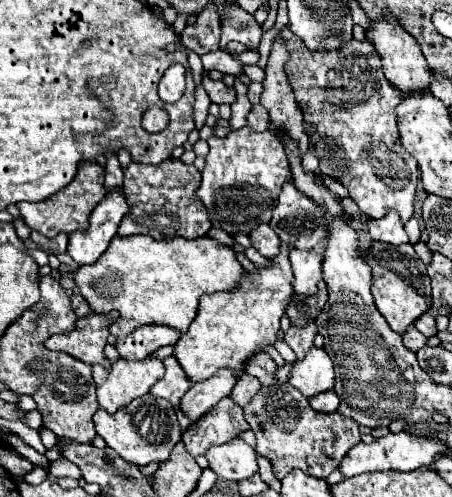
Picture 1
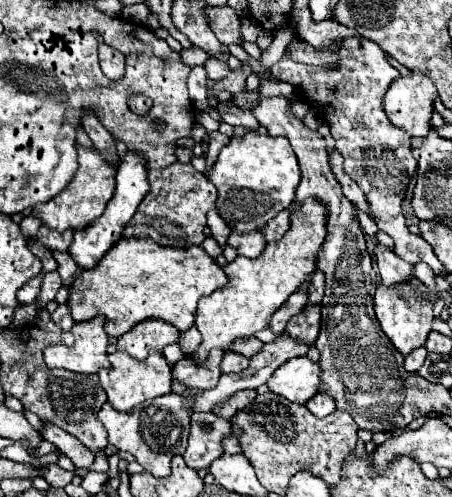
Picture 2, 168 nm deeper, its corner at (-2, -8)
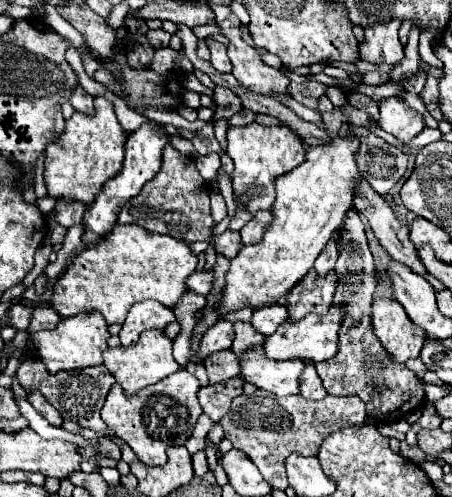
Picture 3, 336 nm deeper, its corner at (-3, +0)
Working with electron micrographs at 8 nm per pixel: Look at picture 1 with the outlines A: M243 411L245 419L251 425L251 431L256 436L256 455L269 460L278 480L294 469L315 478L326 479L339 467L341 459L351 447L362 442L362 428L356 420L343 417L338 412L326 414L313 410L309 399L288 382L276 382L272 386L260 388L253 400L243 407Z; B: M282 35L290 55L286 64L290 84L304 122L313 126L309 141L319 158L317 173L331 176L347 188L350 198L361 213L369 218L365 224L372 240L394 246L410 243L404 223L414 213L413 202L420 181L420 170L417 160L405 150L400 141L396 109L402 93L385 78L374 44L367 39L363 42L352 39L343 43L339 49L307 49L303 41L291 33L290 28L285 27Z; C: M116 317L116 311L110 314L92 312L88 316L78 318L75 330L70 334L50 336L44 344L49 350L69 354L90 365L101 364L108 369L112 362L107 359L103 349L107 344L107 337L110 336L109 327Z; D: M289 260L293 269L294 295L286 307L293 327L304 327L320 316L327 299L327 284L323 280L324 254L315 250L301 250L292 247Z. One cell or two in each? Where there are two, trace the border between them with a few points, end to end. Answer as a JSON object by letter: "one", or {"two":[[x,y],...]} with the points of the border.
{"A":"one","B":{"two":[[369,219],[379,218],[393,209],[397,212],[403,223]]},"C":"one","D":{"two":[[322,280],[316,284],[317,290],[313,295],[295,294]]}}

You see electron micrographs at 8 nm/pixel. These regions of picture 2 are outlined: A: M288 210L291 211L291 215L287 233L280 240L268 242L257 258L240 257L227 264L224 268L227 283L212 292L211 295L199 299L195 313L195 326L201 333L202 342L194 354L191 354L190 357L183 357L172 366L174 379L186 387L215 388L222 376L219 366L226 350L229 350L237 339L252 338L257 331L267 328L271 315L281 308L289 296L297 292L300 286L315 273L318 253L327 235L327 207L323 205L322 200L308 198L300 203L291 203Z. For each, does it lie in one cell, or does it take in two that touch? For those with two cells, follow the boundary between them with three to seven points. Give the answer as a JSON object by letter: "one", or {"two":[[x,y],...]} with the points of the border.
{"A":{"two":[[225,350],[215,346],[206,355],[203,362],[189,358]]}}

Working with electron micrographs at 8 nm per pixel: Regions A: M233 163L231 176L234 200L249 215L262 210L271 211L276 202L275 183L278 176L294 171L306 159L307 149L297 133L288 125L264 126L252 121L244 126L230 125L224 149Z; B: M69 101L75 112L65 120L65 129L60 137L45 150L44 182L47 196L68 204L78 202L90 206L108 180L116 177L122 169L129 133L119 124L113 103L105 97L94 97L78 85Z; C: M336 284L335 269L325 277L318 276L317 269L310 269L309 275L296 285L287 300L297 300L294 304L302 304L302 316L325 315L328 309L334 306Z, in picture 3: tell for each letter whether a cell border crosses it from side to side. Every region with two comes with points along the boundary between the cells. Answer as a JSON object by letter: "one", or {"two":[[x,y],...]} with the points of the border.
{"A":"one","B":{"two":[[95,97],[93,101],[94,112],[92,114],[87,115],[80,111],[75,112]]},"C":"one"}

